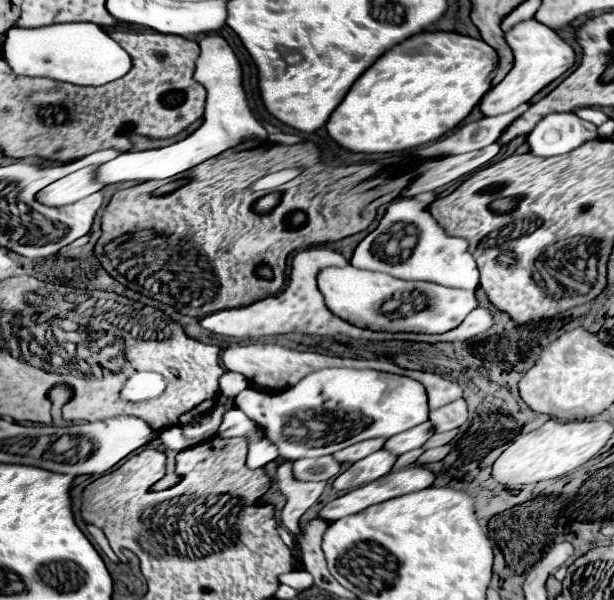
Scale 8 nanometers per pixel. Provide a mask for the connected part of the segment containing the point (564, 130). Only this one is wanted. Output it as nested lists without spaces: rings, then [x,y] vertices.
[[[551,113],[527,135],[527,141],[531,153],[551,157],[569,153],[597,137],[597,127],[579,119],[575,113]]]

